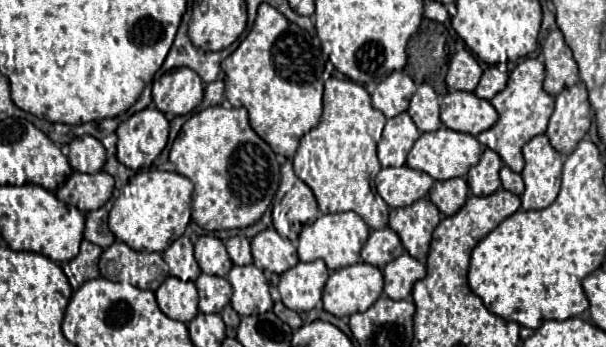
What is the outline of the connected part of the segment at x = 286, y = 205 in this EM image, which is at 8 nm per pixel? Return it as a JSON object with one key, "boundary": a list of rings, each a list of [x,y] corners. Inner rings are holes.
{"boundary":[[[293,163],[281,165],[281,185],[273,199],[273,225],[281,237],[297,241],[303,225],[319,217],[313,191],[293,173]]]}

